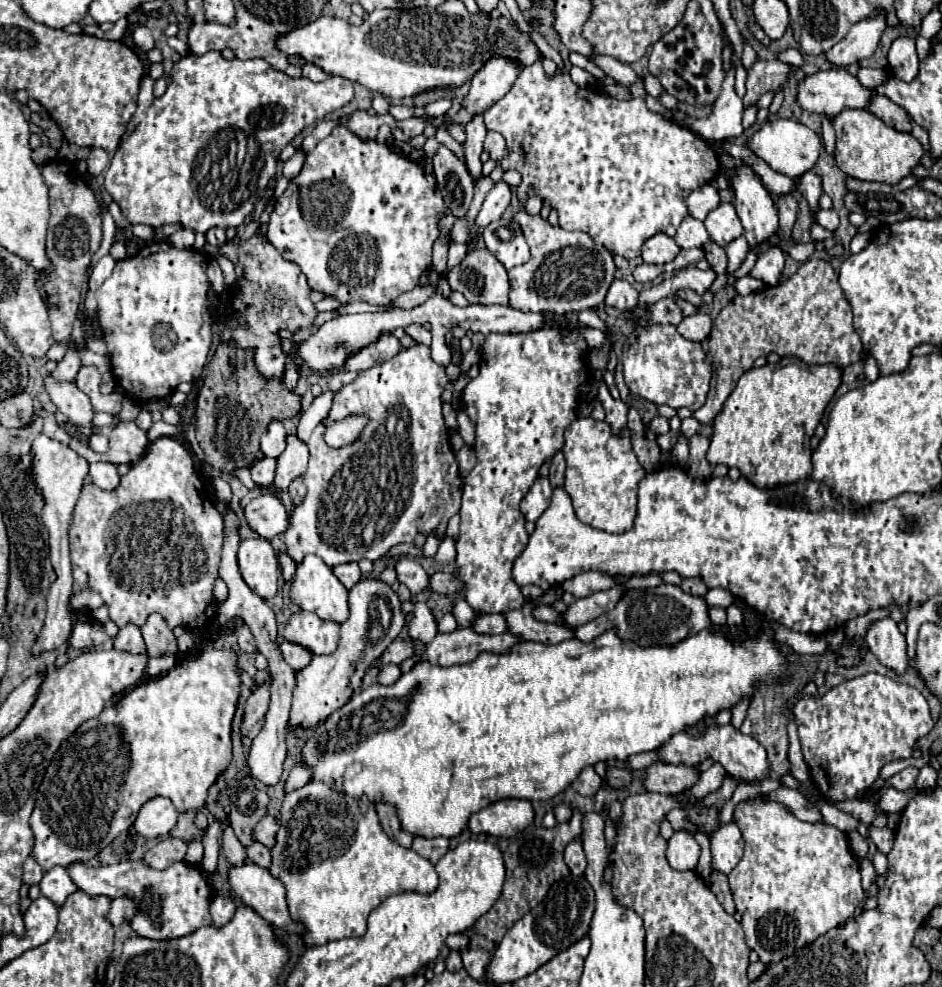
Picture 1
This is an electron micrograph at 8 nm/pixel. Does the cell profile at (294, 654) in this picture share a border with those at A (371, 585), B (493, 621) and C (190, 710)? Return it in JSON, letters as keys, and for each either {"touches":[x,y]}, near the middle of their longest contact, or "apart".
{"A":{"touches":[306,666]},"B":"apart","C":"apart"}

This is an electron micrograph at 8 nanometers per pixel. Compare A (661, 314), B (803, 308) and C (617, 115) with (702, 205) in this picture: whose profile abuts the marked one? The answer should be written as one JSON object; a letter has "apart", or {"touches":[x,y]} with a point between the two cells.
{"A":"apart","B":"apart","C":{"touches":[691,192]}}

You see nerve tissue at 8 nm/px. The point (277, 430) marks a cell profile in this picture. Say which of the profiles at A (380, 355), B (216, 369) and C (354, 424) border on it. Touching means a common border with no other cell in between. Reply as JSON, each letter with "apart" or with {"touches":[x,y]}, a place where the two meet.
{"A":"apart","B":{"touches":[266,428]},"C":"apart"}

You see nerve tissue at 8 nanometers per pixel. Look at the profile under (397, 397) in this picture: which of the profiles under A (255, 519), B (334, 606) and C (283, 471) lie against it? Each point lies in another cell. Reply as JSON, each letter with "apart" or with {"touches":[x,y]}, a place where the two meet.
{"A":{"touches":[288,523]},"B":{"touches":[318,557]},"C":{"touches":[308,460]}}

